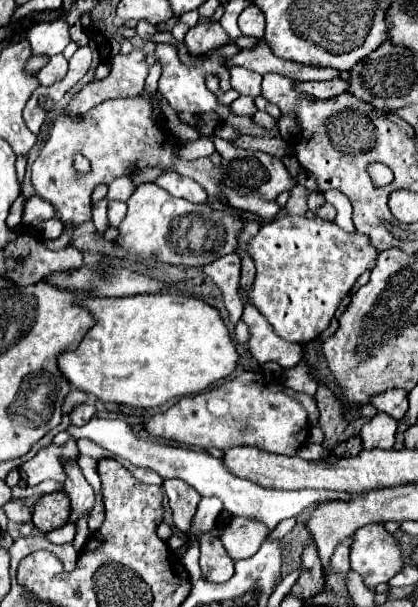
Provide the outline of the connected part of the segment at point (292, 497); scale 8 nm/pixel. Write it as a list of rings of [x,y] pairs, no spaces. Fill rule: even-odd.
[[[93,417],[87,425],[83,427],[75,427],[69,425],[65,429],[67,433],[71,433],[75,439],[87,437],[91,441],[95,441],[97,445],[101,445],[103,449],[121,455],[125,459],[129,459],[133,465],[137,467],[147,467],[157,471],[163,479],[183,479],[185,483],[189,483],[201,497],[219,497],[223,507],[235,515],[235,517],[247,517],[253,521],[261,521],[267,529],[269,535],[271,531],[279,525],[279,521],[283,521],[285,517],[297,517],[303,509],[315,505],[317,503],[325,503],[325,501],[353,501],[359,499],[363,495],[351,495],[351,493],[333,493],[333,491],[313,491],[313,489],[299,489],[299,491],[281,491],[281,489],[271,489],[271,487],[261,487],[249,479],[241,479],[237,475],[233,475],[225,463],[221,459],[215,459],[209,453],[203,451],[191,451],[191,449],[183,449],[183,447],[171,447],[165,443],[157,443],[151,437],[135,437],[133,429],[125,423],[125,421],[103,421]]]

